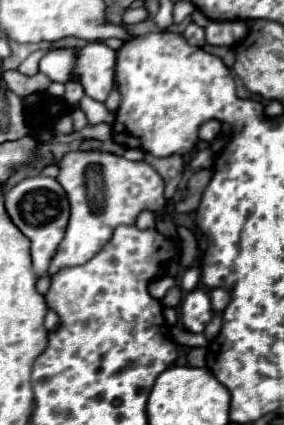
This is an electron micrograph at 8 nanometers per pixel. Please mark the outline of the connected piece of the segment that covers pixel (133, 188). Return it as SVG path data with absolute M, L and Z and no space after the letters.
M70 152L60 164L58 182L64 186L70 200L70 222L66 236L60 242L44 278L38 278L36 290L40 294L48 292L52 274L68 266L80 266L94 258L112 238L116 226L132 226L136 216L144 210L164 212L168 200L164 198L164 180L146 162L130 162L116 154L104 152Z

